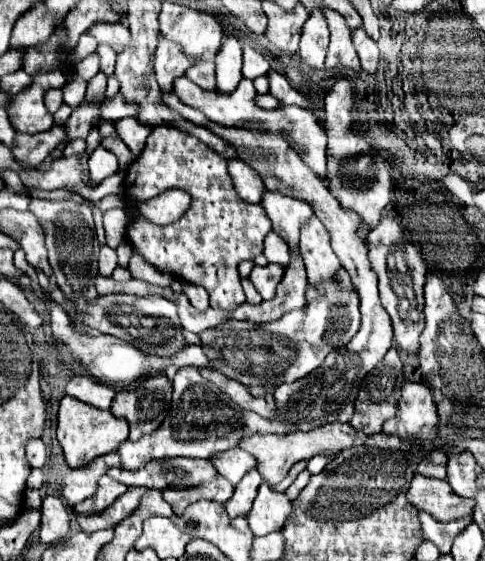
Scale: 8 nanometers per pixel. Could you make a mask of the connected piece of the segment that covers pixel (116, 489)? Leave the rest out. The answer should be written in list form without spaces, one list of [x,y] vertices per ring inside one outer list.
[[[101,476],[101,482],[97,482],[97,494],[93,498],[87,498],[85,502],[77,504],[73,510],[79,514],[97,514],[103,512],[105,508],[109,508],[123,492],[127,490],[125,484],[109,478],[109,476]]]

